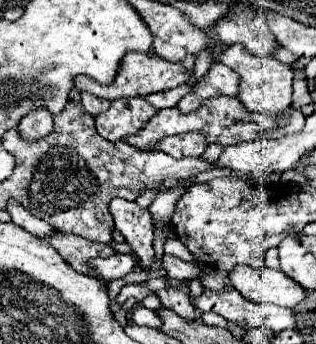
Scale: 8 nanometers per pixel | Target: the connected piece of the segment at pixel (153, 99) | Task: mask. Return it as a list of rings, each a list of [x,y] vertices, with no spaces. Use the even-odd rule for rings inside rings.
[[[181,84],[181,86],[173,88],[173,90],[149,94],[149,96],[145,96],[145,100],[147,100],[151,106],[159,108],[159,110],[161,110],[161,108],[173,108],[173,106],[177,106],[177,102],[179,102],[189,90],[191,90],[191,84]]]

